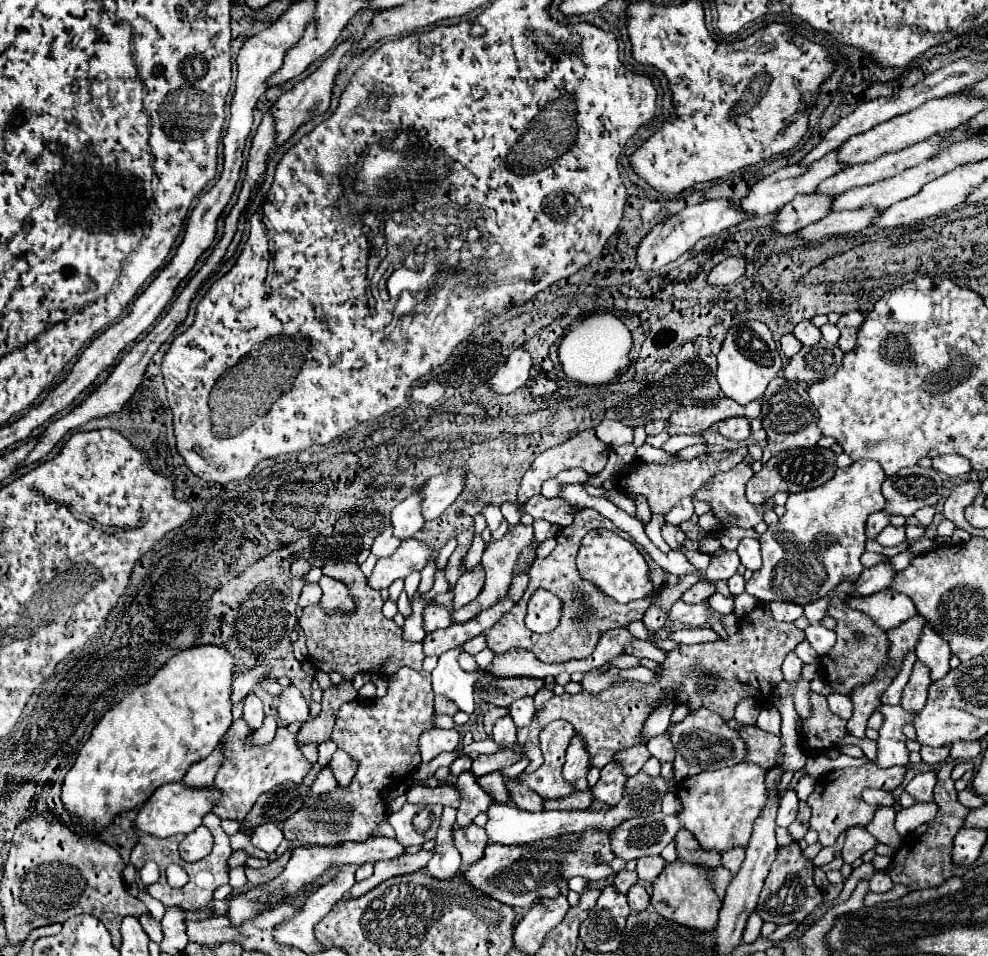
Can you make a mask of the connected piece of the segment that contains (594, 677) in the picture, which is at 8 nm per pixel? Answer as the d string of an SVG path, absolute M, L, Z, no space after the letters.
M587 672L585 678L583 678L583 688L591 694L597 694L601 690L605 690L607 686L611 686L617 678L611 678L611 676L605 676L605 674L599 674L599 672Z

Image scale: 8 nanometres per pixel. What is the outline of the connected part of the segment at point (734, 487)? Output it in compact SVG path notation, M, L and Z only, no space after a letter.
M745 456L745 460L733 470L709 478L709 482L694 494L694 499L709 502L711 510L723 520L725 526L739 524L743 528L753 528L763 522L765 506L753 506L745 498L745 484L751 476L753 470L749 456Z

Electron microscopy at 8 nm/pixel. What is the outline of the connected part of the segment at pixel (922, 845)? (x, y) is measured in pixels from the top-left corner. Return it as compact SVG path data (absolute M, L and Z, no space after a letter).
M947 760L933 770L937 774L937 786L935 786L935 802L939 806L937 816L933 820L929 820L927 824L919 826L921 832L915 830L913 834L905 836L903 844L895 850L889 866L883 870L885 874L891 876L891 880L895 884L905 884L905 886L909 886L909 890L933 888L933 886L943 884L951 876L965 874L965 866L955 864L951 852L953 852L953 838L963 828L961 822L965 822L965 814L969 814L969 808L965 808L957 798L957 790L951 780L951 768L953 768L953 762Z

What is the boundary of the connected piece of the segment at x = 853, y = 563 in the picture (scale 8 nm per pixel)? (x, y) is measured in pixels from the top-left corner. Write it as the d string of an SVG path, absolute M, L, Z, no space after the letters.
M873 460L853 462L849 468L839 468L837 474L823 486L817 486L807 492L789 496L785 504L785 514L777 524L769 524L761 534L761 556L763 566L753 572L747 580L747 592L763 602L793 602L793 604L811 604L819 598L825 598L843 582L855 582L863 572L861 554L865 552L865 522L867 516L885 508L885 498L881 494L881 484L885 480L883 468Z

